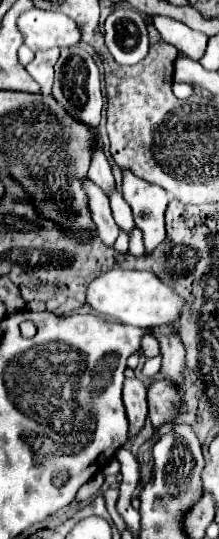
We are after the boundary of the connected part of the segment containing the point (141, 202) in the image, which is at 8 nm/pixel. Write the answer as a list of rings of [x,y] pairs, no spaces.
[[[123,171],[123,197],[133,209],[135,225],[143,233],[145,253],[153,253],[165,241],[165,211],[167,191],[155,183],[143,181],[129,171]]]

